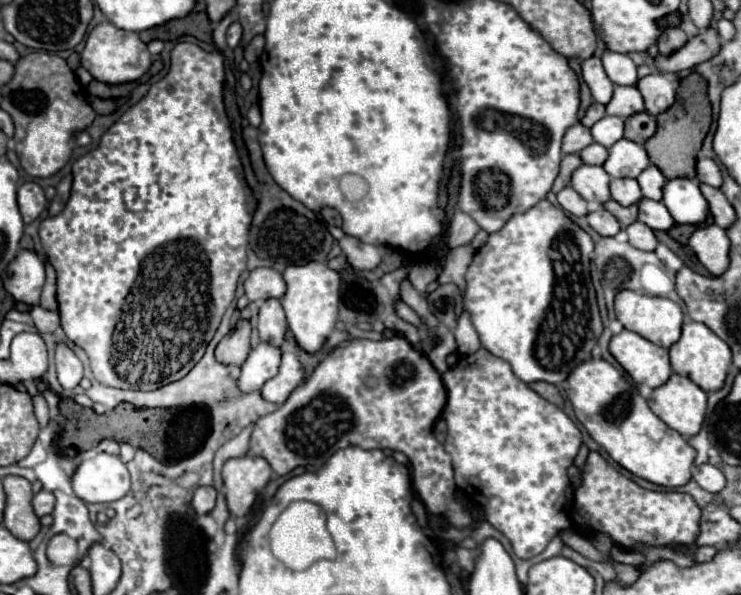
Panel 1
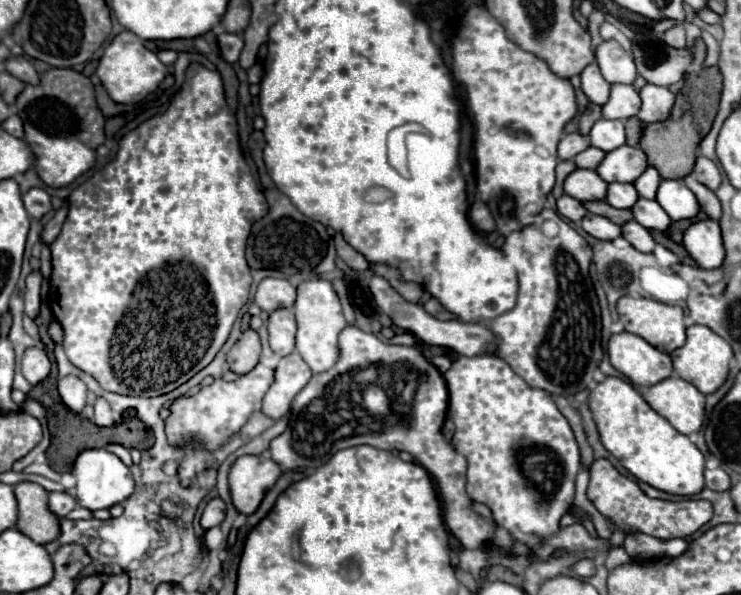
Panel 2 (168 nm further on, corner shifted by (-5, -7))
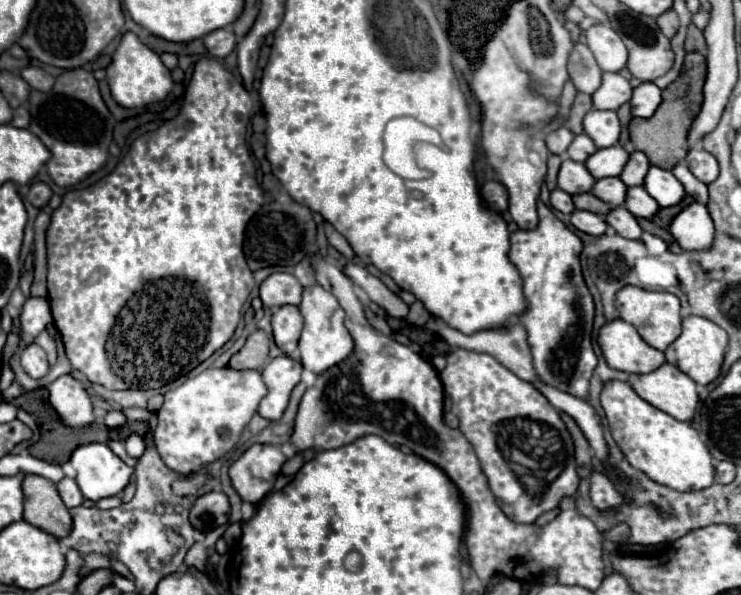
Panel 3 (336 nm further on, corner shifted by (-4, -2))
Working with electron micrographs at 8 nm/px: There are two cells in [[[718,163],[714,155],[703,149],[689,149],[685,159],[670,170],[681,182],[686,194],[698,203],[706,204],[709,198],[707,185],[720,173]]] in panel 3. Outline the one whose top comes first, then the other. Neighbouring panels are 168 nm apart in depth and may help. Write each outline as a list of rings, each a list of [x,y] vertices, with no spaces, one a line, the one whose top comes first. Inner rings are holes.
[[[689,149],[687,156],[682,159],[682,162],[705,185],[715,181],[720,173],[719,162],[715,159],[715,156],[703,151],[703,149]]]
[[[680,162],[677,163],[677,165],[674,165],[670,170],[673,175],[677,177],[679,182],[681,182],[686,194],[691,195],[698,203],[706,204],[708,202],[709,195],[707,185],[702,181],[699,181],[699,179],[689,171],[687,165]]]

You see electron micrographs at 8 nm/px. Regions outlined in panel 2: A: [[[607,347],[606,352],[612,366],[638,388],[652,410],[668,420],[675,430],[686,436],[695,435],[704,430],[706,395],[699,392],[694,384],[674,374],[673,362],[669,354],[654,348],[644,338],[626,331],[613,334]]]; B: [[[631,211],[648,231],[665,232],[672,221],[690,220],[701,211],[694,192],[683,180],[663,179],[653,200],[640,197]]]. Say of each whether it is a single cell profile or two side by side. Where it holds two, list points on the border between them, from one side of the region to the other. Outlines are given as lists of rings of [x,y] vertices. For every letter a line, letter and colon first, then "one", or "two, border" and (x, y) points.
A: two, border (673, 374), (652, 385), (640, 386), (638, 388)
B: two, border (655, 199), (664, 210), (673, 220)

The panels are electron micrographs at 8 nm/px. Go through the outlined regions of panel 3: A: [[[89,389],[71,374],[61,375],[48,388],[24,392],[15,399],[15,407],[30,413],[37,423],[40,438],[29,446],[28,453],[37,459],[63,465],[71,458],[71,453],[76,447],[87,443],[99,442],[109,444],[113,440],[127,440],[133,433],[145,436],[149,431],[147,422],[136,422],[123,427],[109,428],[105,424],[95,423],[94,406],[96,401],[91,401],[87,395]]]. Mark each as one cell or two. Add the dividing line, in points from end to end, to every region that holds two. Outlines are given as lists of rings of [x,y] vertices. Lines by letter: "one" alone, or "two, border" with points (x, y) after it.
A: two, border (48, 388), (48, 403), (63, 423), (72, 428), (77, 428), (94, 422)

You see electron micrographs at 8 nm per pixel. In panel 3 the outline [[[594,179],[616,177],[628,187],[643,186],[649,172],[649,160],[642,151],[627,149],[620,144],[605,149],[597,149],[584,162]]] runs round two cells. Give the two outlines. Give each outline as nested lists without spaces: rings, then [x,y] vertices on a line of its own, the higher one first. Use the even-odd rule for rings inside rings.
[[[615,144],[613,147],[597,149],[588,157],[584,165],[594,179],[619,176],[629,159],[629,149]]]
[[[629,149],[629,159],[619,179],[628,187],[643,186],[645,175],[649,172],[649,160],[642,151]]]

